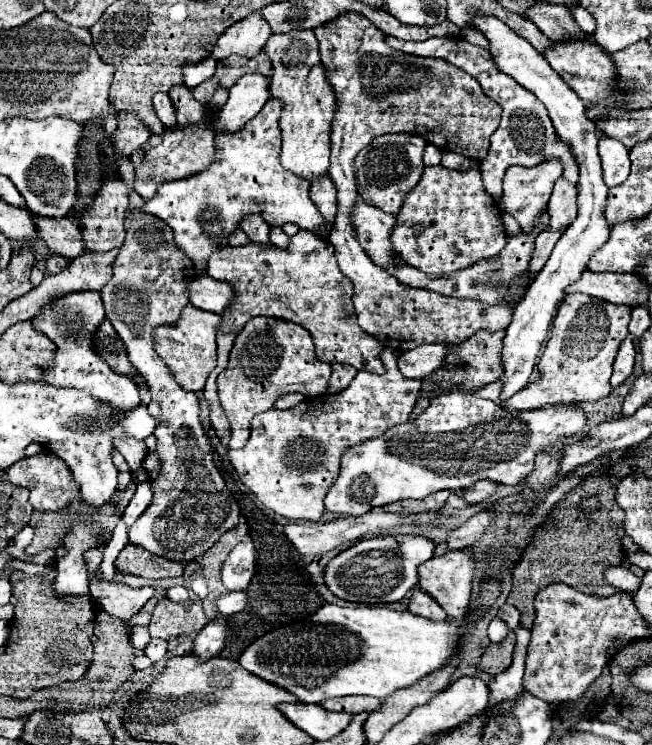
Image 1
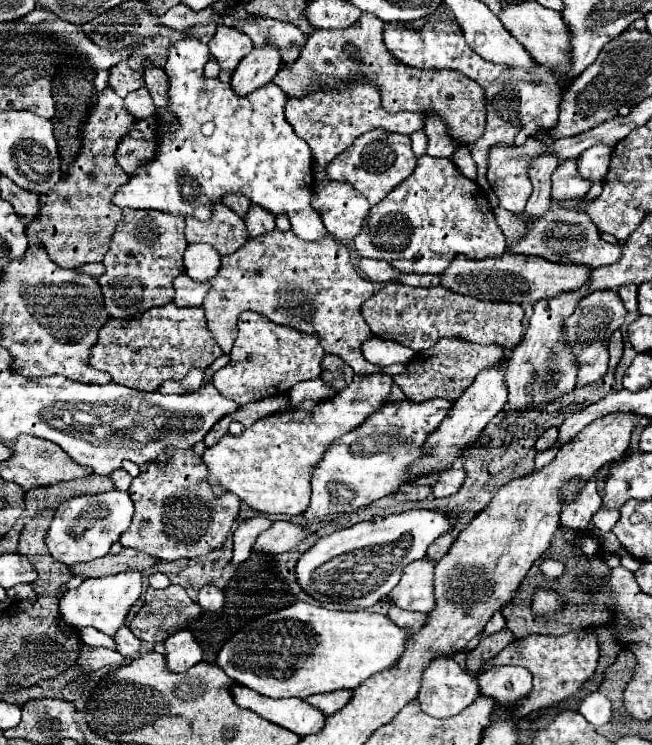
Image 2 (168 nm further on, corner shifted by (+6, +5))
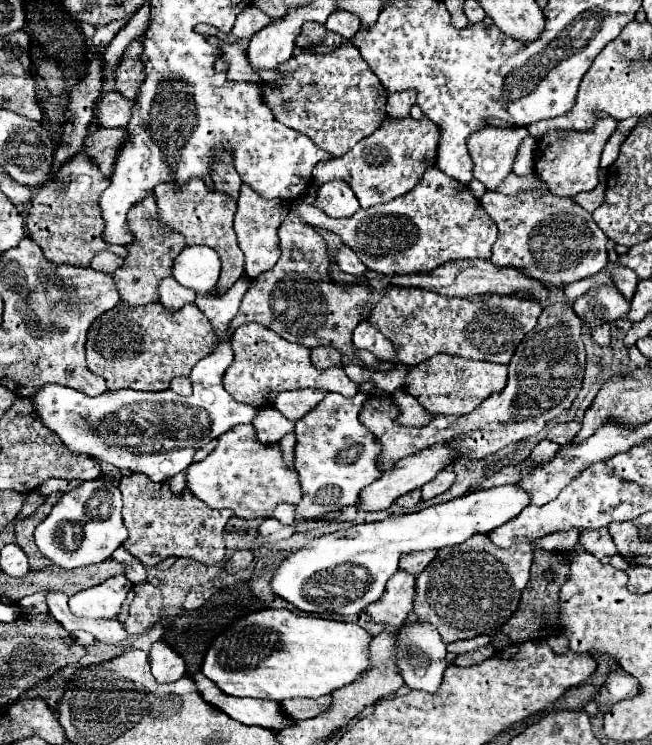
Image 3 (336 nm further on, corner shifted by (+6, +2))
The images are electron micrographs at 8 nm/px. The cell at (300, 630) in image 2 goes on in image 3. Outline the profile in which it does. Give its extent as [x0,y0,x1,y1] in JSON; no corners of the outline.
[201,609,373,701]

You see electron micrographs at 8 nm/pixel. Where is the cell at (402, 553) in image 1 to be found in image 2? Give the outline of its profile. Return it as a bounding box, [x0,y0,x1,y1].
[297,510,451,610]

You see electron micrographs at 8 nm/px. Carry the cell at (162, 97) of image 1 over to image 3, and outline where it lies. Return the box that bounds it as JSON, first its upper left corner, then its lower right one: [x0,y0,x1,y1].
[93,91,133,127]

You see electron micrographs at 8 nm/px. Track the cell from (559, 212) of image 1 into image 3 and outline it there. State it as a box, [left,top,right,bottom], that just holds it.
[535,117,617,197]

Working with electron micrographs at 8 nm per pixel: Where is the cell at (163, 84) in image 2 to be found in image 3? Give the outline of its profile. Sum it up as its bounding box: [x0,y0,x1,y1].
[115,39,145,99]

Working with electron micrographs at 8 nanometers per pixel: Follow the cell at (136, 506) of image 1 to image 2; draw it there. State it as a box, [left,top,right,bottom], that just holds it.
[47,490,133,566]

